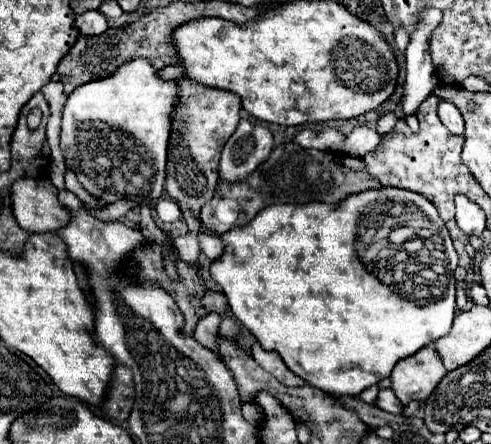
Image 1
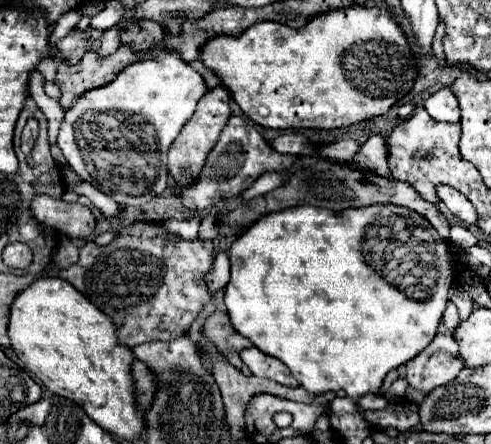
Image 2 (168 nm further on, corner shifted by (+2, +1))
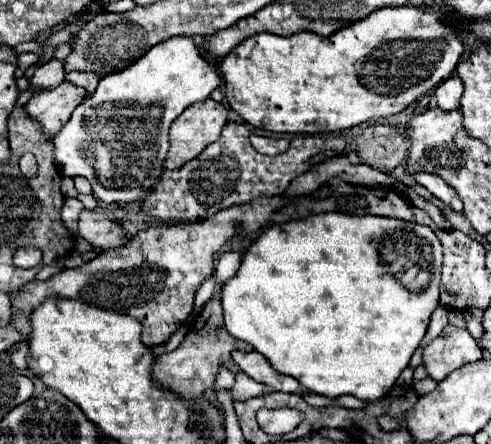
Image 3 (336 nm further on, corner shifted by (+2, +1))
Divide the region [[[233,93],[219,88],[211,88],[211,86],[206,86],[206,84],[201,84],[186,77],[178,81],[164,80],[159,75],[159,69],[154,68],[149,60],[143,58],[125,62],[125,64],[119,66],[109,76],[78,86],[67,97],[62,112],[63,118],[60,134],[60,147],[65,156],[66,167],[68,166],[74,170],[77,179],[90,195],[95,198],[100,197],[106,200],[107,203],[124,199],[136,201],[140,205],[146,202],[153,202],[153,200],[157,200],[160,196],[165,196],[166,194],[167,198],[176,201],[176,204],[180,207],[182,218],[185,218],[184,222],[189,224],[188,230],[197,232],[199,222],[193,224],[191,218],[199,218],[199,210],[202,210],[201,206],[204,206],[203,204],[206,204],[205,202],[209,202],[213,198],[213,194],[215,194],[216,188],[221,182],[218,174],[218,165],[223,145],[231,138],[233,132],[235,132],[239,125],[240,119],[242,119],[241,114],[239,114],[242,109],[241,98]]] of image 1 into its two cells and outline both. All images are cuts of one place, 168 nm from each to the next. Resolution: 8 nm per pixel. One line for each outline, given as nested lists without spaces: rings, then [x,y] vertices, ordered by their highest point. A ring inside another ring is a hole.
[[[143,58],[125,62],[109,76],[78,86],[67,97],[62,112],[60,147],[66,167],[74,170],[77,179],[90,195],[100,197],[107,203],[124,199],[136,201],[140,205],[165,196],[172,116],[181,103],[177,81],[161,78],[159,69]]]
[[[189,78],[179,79],[177,85],[180,91],[181,105],[174,111],[172,116],[172,132],[168,145],[168,159],[166,163],[166,180],[164,184],[165,194],[167,198],[176,201],[181,209],[184,222],[189,224],[191,232],[197,232],[199,222],[191,222],[191,218],[199,218],[199,210],[201,206],[209,202],[216,192],[217,186],[220,184],[218,165],[223,145],[231,138],[239,125],[242,109],[241,98],[234,92],[221,90],[219,88],[211,88],[206,84],[201,84]]]

